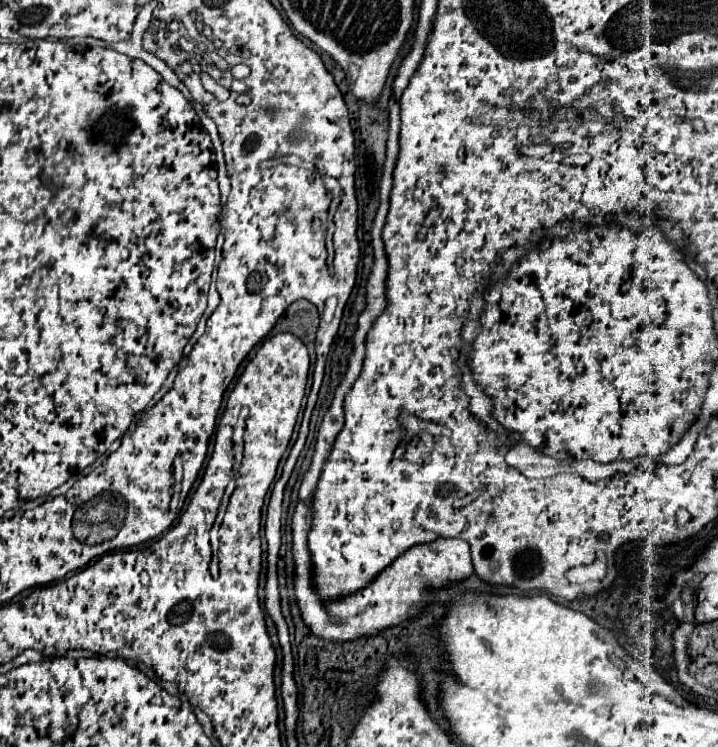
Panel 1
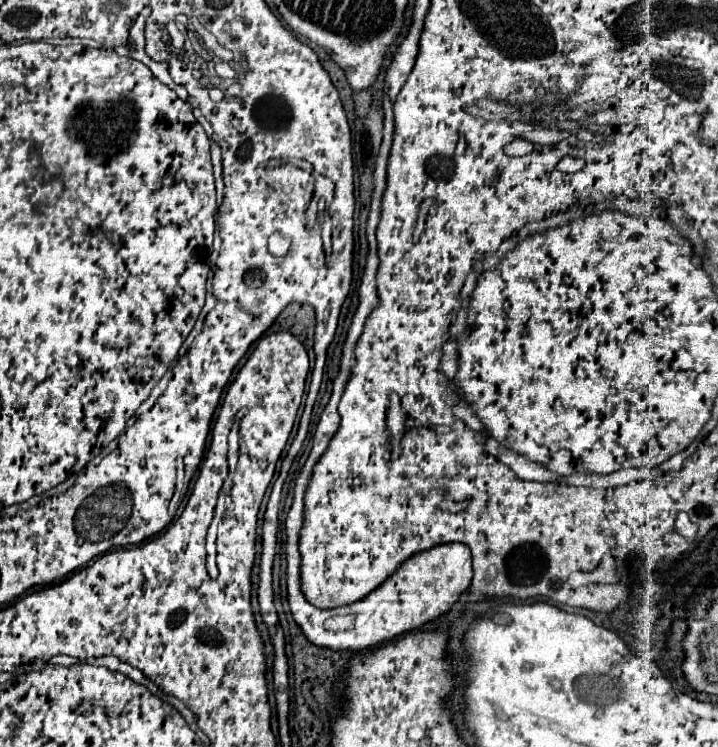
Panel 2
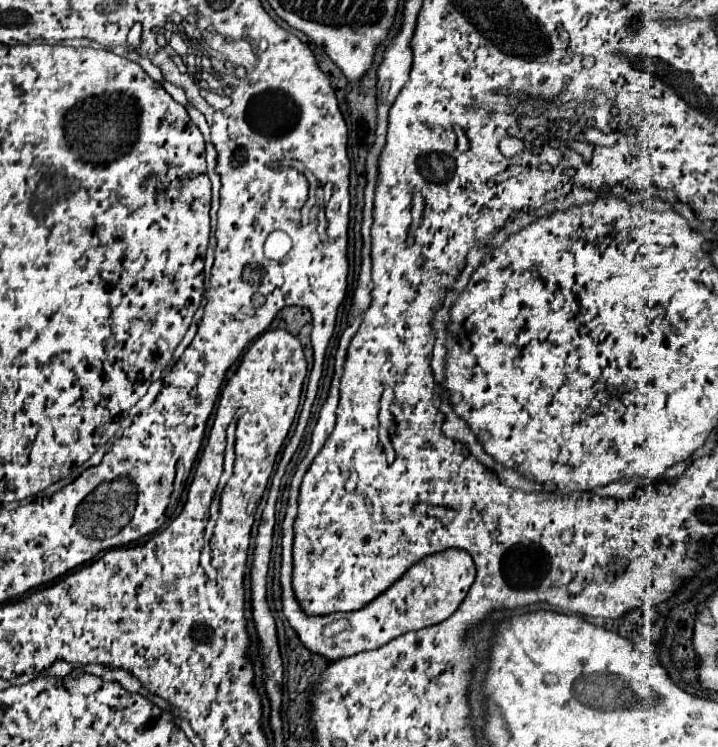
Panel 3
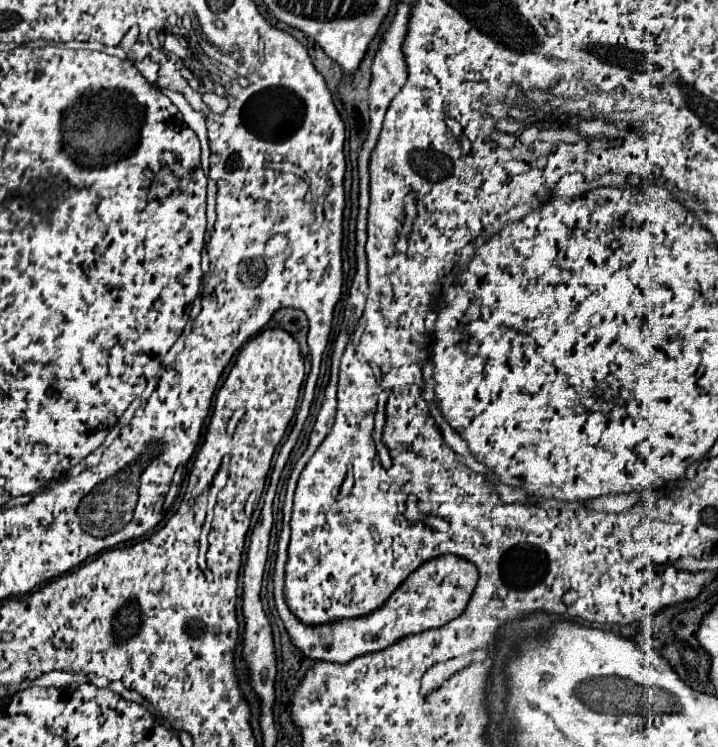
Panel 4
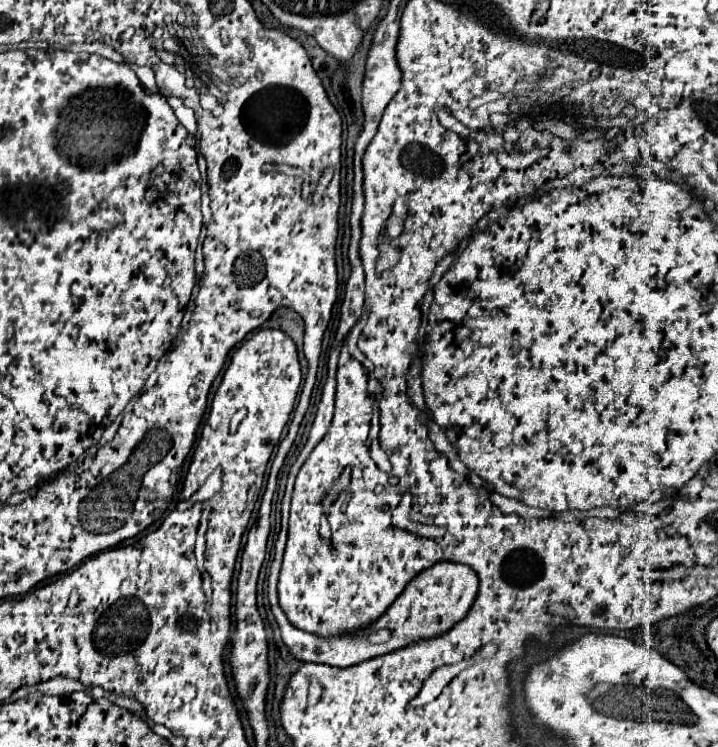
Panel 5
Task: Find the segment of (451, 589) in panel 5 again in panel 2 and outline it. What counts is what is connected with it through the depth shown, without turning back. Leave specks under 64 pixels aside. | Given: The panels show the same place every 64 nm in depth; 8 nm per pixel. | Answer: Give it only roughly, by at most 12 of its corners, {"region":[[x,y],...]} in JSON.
{"region":[[438,544],[388,578],[388,638],[450,610],[472,582],[466,544]]}

